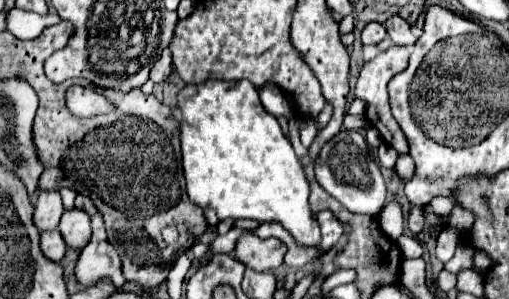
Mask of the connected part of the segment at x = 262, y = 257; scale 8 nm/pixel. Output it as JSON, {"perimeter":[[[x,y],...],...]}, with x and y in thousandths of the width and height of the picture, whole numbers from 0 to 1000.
{"perimeter":[[[479,783],[460,829],[460,863],[503,910],[527,910],[546,896],[558,870],[558,849],[562,823],[550,803],[515,803],[503,783]]]}

